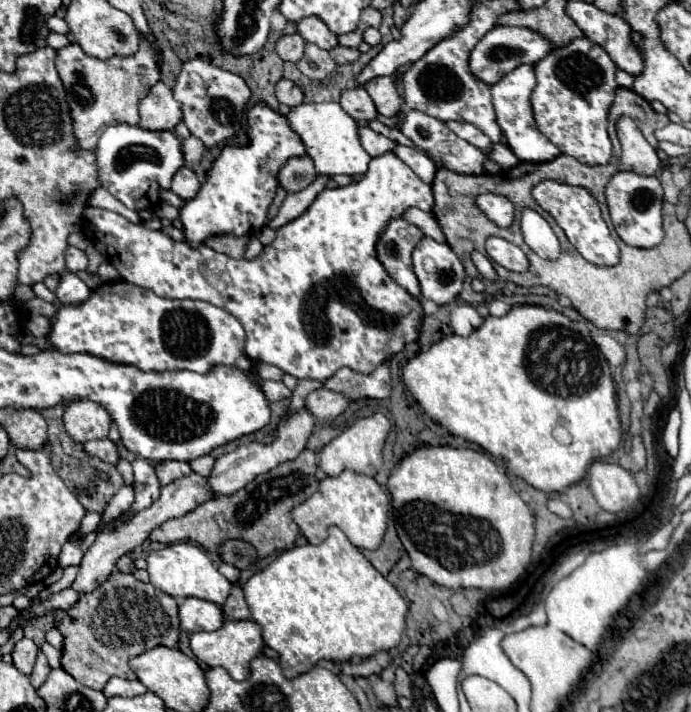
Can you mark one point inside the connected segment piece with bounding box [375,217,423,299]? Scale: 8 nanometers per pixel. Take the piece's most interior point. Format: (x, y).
(394, 247)

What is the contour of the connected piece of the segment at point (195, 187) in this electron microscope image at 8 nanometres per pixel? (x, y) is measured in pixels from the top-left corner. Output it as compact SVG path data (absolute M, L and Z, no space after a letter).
M181 167L175 175L173 175L173 183L171 183L171 191L175 191L181 199L191 199L197 195L201 183L197 179L197 175L189 169L189 167Z

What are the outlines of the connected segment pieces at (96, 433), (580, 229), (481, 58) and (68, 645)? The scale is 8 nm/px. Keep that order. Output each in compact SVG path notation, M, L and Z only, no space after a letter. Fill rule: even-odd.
M71 401L65 407L63 425L75 441L85 443L89 439L107 437L111 417L95 401Z
M543 179L537 185L533 185L531 195L537 201L537 205L545 213L549 213L555 219L555 223L565 231L569 243L577 249L577 253L581 253L581 257L585 257L585 261L593 265L601 265L601 267L617 265L619 261L617 241L611 235L607 223L603 221L599 203L589 189L579 187L579 185L567 185L555 179Z
M493 27L473 49L469 55L469 67L471 73L485 81L485 83L497 83L503 75L507 75L509 71L513 71L515 67L529 63L535 65L537 61L541 61L549 51L553 49L553 45L543 39L539 33L531 31L531 29L523 29L523 27Z
M115 571L93 593L79 597L77 605L71 605L61 621L57 621L55 627L63 635L61 667L73 675L77 683L99 691L113 675L135 679L135 673L127 665L129 657L141 655L157 645L177 645L177 609L177 601L155 585L139 581L133 573Z

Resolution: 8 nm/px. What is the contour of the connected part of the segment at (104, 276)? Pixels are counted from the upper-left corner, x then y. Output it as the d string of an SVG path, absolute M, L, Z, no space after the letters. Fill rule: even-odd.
M103 261L101 265L99 265L99 277L101 277L101 281L117 281L119 279L119 273L117 273L117 269L109 263L109 261Z

